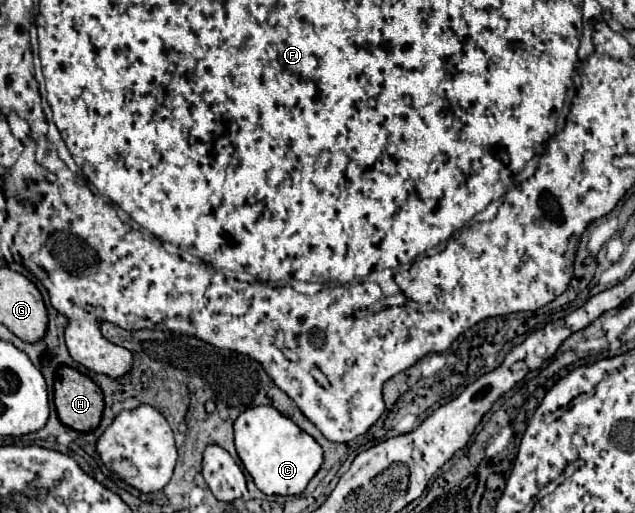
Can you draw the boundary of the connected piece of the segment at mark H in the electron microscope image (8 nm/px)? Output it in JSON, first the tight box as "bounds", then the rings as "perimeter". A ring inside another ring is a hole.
{"bounds":[55,366,103,432],"perimeter":[[[61,366],[55,374],[55,408],[65,426],[91,432],[103,416],[103,392],[89,376]]]}

